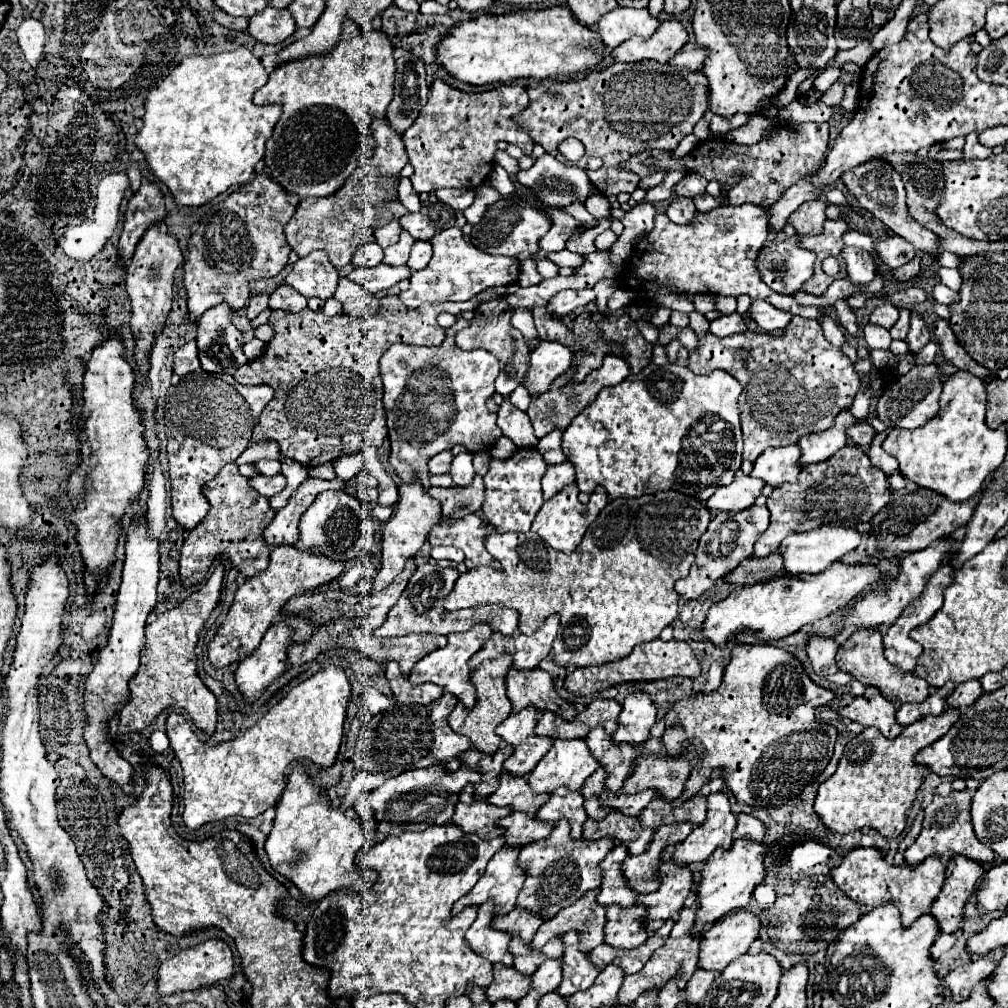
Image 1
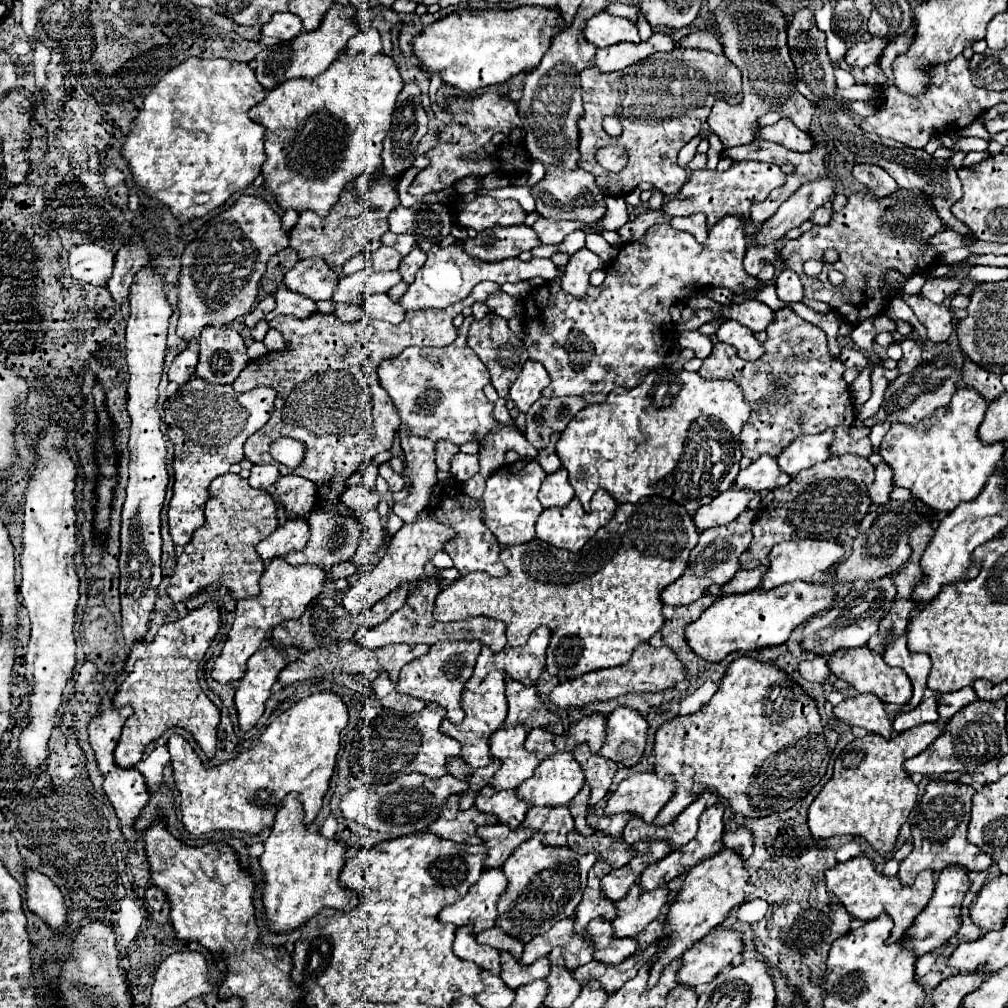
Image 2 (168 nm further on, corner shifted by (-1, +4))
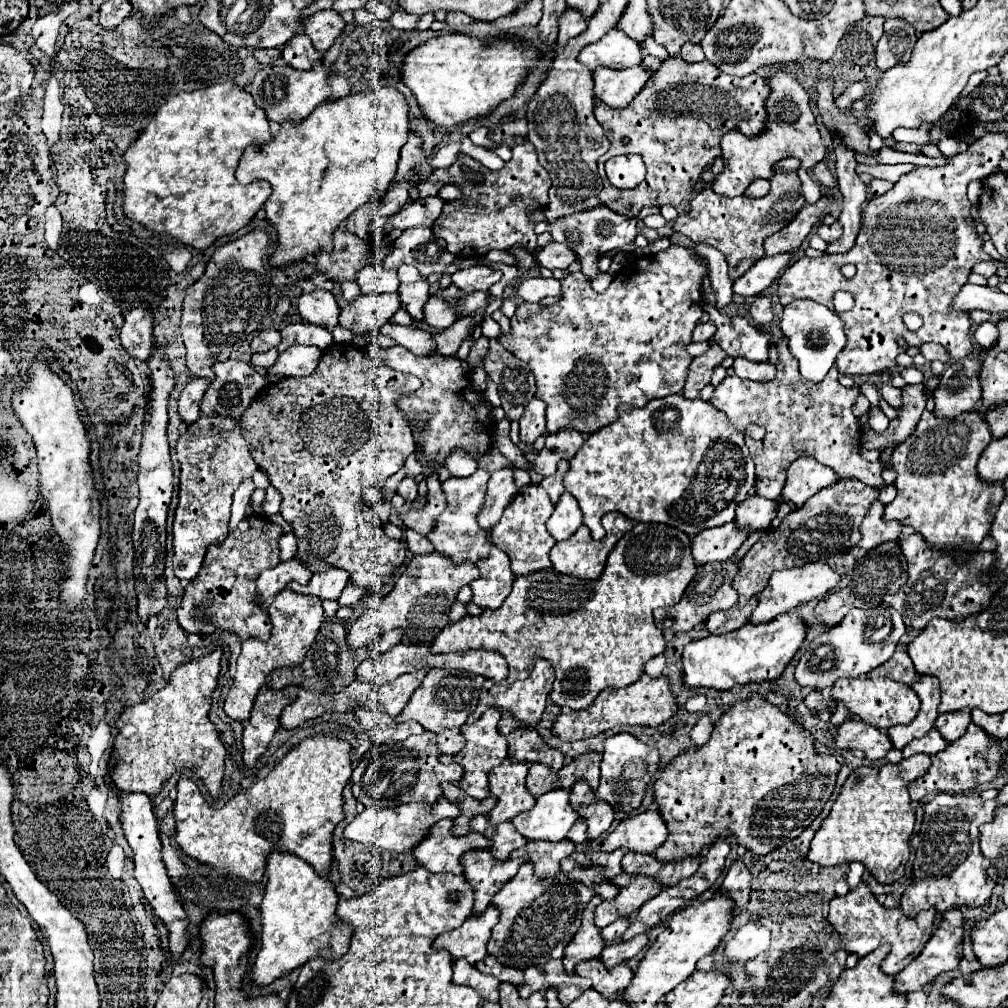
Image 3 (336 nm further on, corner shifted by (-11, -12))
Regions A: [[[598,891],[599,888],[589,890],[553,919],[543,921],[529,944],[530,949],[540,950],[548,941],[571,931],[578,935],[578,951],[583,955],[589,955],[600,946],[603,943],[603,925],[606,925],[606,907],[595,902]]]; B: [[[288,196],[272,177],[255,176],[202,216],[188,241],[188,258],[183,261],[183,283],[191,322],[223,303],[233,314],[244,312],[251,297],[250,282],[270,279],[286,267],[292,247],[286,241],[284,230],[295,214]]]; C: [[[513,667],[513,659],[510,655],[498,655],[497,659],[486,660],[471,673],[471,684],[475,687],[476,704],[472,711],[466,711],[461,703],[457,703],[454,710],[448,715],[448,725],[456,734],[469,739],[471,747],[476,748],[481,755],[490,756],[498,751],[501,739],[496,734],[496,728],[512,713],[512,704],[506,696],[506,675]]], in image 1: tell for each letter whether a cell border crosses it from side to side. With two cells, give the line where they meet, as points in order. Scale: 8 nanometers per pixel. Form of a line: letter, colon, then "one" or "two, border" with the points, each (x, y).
A: one
B: one
C: one

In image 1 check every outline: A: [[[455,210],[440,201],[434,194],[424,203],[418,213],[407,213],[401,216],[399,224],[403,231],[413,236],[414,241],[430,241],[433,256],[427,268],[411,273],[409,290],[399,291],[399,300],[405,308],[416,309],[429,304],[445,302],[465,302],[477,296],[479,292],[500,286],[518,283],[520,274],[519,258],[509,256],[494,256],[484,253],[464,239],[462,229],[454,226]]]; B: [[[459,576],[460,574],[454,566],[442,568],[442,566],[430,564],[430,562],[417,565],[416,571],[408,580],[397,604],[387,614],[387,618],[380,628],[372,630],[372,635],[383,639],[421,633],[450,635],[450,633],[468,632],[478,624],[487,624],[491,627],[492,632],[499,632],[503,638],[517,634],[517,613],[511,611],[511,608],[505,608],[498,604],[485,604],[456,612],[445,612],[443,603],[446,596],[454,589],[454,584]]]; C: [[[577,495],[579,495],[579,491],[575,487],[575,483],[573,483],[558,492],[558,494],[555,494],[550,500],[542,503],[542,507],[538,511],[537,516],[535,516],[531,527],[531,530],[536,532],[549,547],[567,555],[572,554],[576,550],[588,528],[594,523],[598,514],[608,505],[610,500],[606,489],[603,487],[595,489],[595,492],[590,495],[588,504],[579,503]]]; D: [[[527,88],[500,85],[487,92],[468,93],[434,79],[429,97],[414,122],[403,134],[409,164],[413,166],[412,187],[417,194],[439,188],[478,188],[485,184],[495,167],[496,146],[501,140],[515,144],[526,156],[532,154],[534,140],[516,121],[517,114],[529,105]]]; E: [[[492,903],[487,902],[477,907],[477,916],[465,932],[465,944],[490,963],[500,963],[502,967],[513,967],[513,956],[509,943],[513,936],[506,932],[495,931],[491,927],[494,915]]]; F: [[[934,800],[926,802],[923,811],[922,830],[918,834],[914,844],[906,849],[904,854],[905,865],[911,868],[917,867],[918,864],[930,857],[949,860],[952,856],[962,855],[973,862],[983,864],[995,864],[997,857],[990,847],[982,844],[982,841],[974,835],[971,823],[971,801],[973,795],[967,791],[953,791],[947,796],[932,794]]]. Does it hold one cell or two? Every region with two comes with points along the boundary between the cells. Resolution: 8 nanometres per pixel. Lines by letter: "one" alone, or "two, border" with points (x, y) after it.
A: two, border (454, 226), (444, 228), (429, 240)
B: one
C: one
D: one
E: one
F: one

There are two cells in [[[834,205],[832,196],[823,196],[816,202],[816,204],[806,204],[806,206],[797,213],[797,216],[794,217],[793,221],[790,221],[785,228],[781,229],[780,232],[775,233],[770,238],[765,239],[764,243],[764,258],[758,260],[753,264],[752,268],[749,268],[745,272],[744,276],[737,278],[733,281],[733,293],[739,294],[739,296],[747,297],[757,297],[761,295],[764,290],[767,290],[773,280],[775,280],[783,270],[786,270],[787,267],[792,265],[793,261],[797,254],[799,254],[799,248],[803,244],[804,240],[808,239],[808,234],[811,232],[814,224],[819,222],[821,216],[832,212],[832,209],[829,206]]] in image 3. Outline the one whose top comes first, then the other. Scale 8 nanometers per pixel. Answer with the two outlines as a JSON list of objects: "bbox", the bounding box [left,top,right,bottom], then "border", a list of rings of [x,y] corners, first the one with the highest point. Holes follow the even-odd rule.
[{"bbox":[764,196,834,257],"border":[[[823,196],[816,204],[806,204],[785,228],[765,239],[764,257],[782,253],[797,256],[801,244],[808,239],[807,236],[814,224],[819,222],[821,216],[832,212],[829,208],[831,204],[834,205],[832,196]]]},{"bbox":[733,253,796,298],"border":[[[785,253],[761,258],[745,272],[744,276],[733,281],[733,293],[745,298],[761,295],[773,284],[773,280],[780,272],[792,265],[795,258],[796,256]]]}]

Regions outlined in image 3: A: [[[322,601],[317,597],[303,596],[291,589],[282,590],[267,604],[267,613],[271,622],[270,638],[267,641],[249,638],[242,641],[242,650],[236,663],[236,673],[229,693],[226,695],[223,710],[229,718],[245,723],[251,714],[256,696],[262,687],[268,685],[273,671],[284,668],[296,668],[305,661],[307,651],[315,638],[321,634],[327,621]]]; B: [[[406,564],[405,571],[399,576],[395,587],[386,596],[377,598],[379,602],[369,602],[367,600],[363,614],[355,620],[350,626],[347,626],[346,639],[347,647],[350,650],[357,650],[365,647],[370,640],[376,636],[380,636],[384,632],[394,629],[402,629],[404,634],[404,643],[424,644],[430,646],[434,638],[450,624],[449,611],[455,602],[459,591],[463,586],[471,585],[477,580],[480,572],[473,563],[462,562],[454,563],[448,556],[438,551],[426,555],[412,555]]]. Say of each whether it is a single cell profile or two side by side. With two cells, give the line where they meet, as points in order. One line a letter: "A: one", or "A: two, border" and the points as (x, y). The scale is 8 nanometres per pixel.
A: one
B: one

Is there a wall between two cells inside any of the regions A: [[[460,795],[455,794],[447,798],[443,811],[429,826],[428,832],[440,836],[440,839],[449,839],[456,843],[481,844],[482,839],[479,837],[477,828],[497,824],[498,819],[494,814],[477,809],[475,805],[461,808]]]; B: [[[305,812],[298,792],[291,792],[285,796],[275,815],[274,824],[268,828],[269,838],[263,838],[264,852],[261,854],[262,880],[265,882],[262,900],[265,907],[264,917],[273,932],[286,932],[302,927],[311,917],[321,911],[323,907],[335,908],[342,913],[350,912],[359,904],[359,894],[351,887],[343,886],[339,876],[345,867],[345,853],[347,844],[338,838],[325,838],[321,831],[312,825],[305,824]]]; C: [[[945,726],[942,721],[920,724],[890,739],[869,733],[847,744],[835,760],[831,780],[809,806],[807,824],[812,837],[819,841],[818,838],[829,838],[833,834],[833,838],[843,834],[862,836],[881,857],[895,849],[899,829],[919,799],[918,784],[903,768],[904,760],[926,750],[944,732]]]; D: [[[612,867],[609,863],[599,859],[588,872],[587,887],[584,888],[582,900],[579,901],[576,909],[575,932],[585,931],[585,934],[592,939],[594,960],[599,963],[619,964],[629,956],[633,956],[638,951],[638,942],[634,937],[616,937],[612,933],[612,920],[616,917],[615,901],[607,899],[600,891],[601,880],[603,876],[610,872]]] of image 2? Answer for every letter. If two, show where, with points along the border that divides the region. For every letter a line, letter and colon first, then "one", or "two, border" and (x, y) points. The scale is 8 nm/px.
A: one
B: one
C: one
D: two, border (611, 921), (601, 917), (594, 918), (585, 927), (585, 930)

